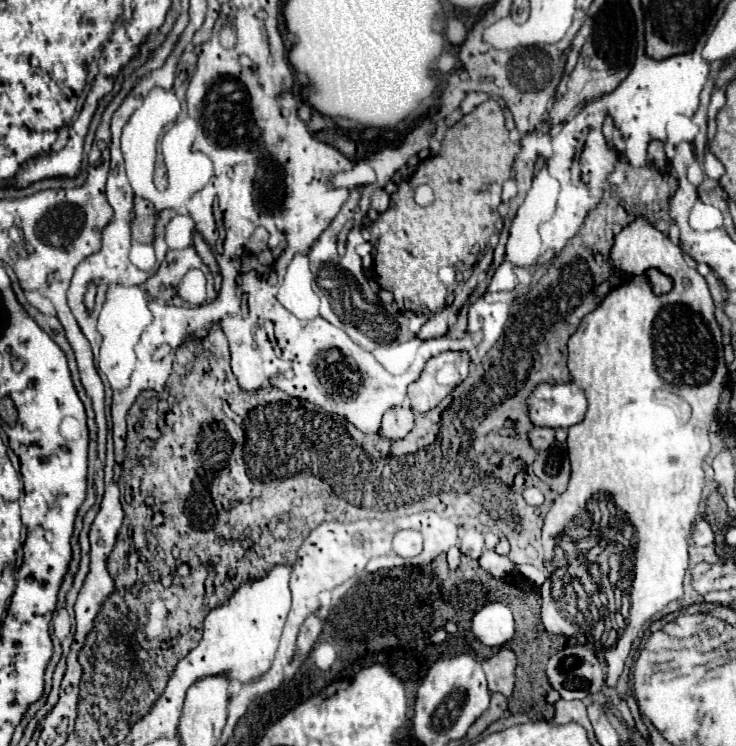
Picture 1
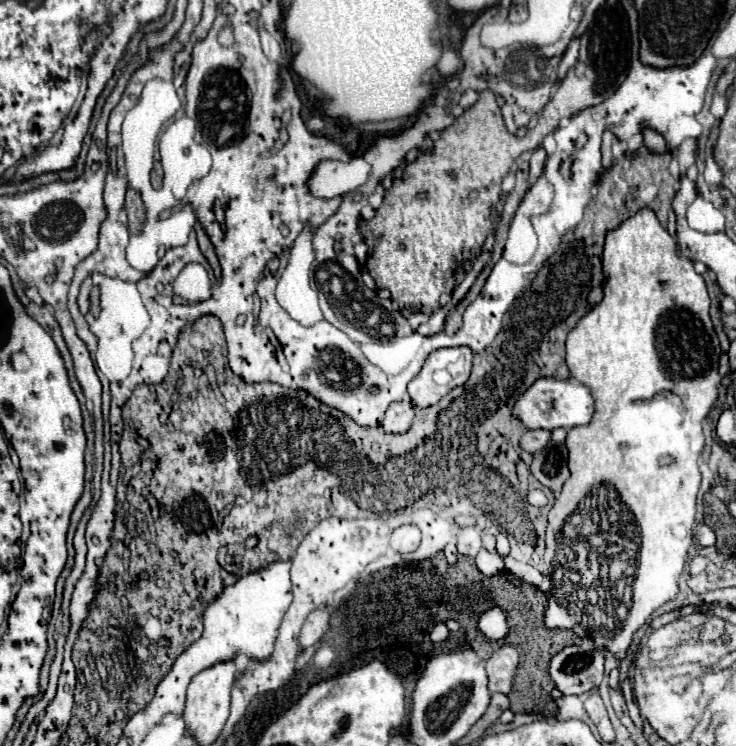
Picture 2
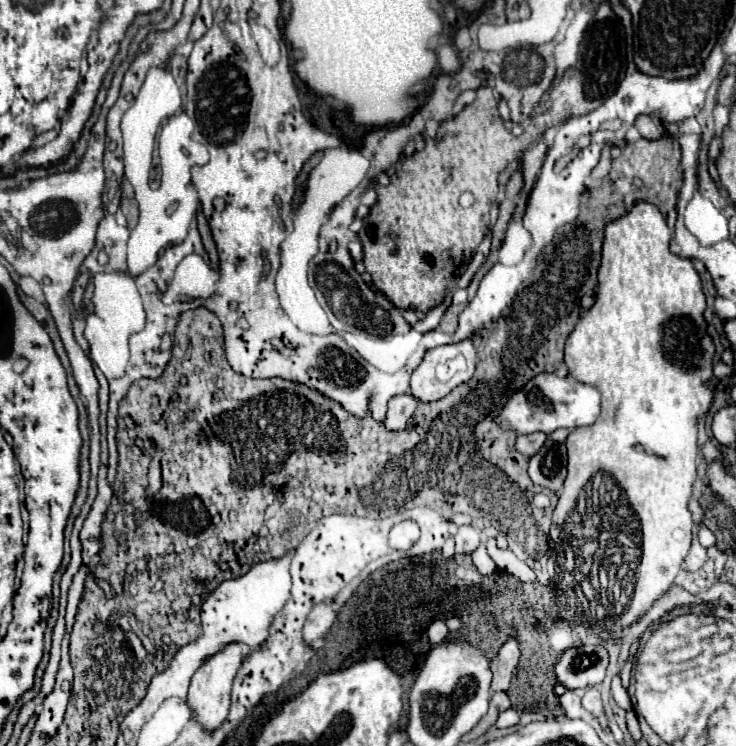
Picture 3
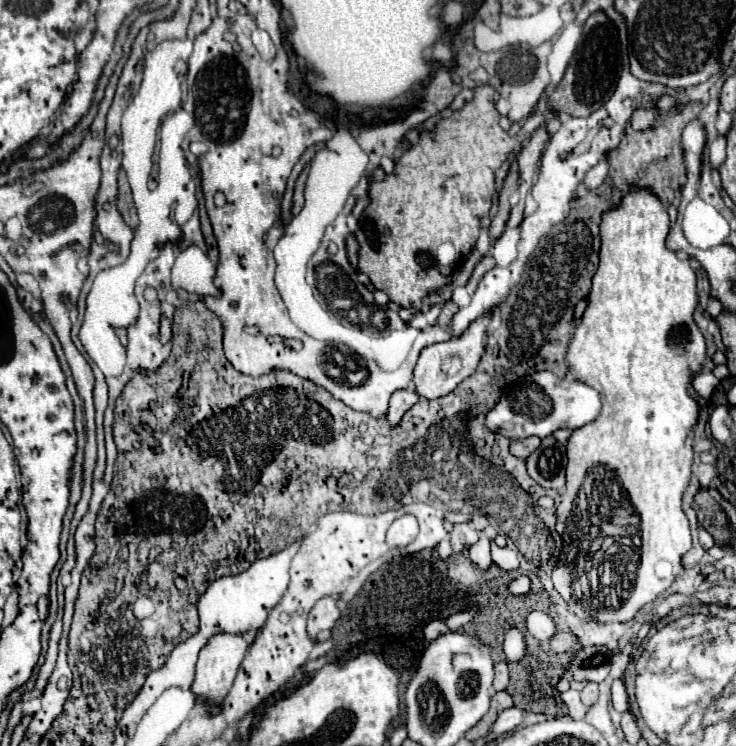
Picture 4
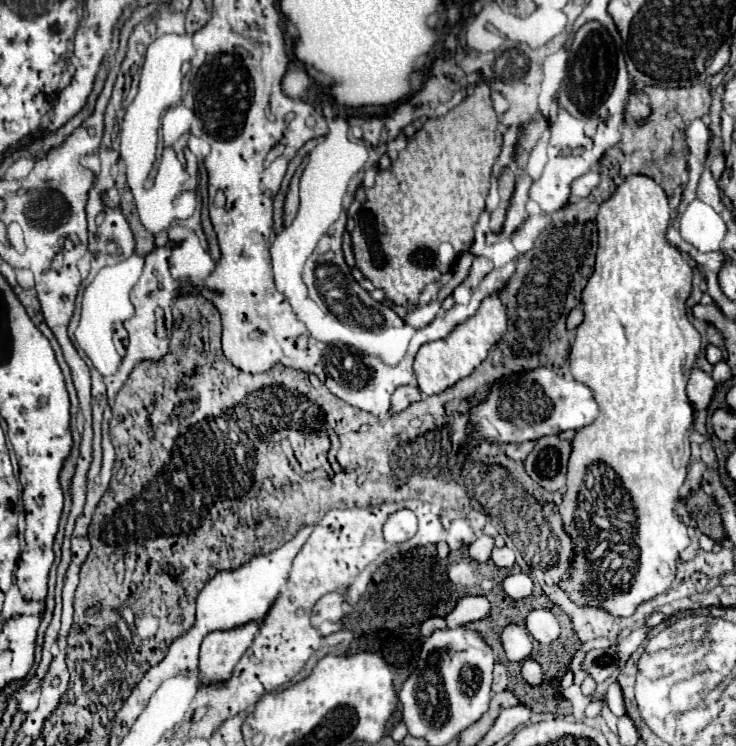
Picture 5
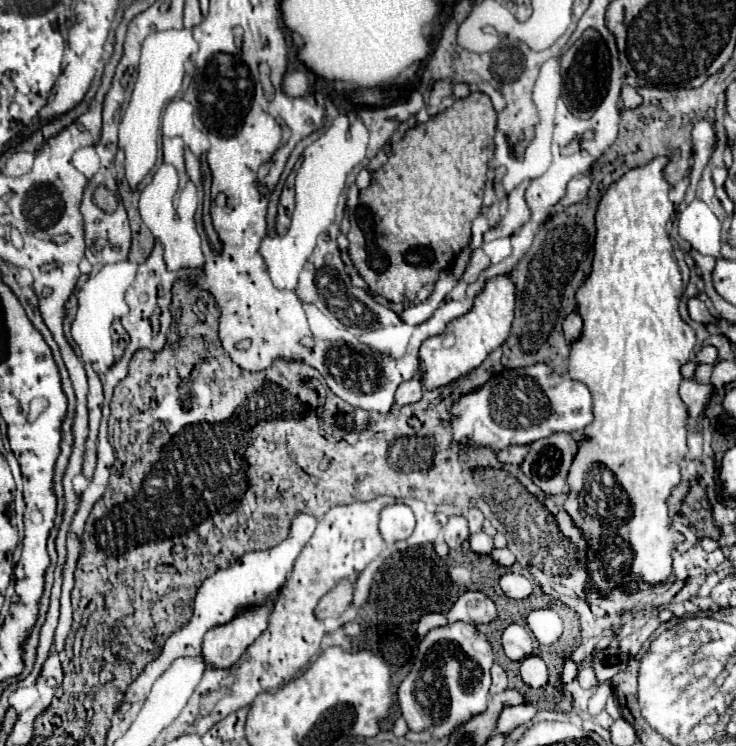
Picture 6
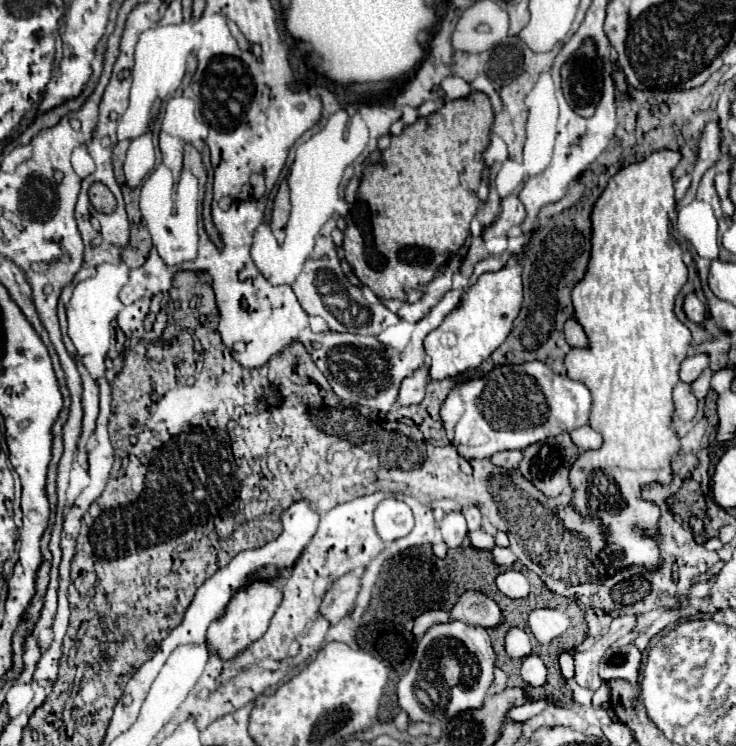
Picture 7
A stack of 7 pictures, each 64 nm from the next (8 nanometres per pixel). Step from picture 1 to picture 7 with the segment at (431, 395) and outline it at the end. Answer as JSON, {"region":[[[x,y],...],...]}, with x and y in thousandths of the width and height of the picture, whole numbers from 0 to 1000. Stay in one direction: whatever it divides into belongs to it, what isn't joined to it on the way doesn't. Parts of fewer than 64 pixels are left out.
{"region":[[[696,343],[690,354],[652,375],[630,391],[622,416],[611,418],[598,440],[584,445],[576,456],[579,477],[584,480],[584,507],[603,509],[652,491],[690,450],[696,429],[704,424],[709,408],[709,357],[707,343]]]}

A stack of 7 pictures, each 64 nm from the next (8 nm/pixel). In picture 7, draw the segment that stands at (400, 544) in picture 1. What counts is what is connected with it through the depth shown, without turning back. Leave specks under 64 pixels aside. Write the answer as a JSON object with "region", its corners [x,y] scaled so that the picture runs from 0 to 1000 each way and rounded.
{"region":[[[524,668],[522,673],[516,673],[516,678],[508,686],[508,702],[514,718],[522,727],[533,727],[557,716],[557,710],[563,708],[563,692],[549,673]]]}

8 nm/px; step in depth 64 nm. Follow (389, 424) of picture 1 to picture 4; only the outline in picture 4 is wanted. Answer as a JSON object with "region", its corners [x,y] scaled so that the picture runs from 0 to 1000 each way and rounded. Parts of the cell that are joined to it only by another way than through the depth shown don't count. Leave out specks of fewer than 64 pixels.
{"region":[[[541,523],[533,528],[530,534],[530,547],[524,555],[524,563],[530,566],[530,571],[541,571],[546,558],[568,539],[568,528],[563,523]]]}

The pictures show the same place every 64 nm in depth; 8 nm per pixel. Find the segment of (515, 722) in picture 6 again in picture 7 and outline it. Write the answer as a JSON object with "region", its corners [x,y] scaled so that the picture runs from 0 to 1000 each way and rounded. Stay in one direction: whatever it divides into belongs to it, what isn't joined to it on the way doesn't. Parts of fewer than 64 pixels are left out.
{"region":[[[731,938],[731,941],[715,941],[715,944],[709,944],[709,946],[693,949],[693,952],[690,952],[690,965],[709,971],[709,968],[720,965],[723,960],[734,957],[745,944],[747,944],[745,938]]]}

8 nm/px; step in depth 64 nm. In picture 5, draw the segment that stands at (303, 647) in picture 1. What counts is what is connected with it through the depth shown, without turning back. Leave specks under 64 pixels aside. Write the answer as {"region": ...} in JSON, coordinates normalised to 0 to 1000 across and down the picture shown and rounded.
{"region":[[[448,794],[443,799],[438,799],[429,812],[424,815],[424,826],[421,826],[421,834],[427,842],[432,842],[438,834],[448,831],[448,834],[457,834],[467,826],[467,796],[457,796],[457,794]]]}

